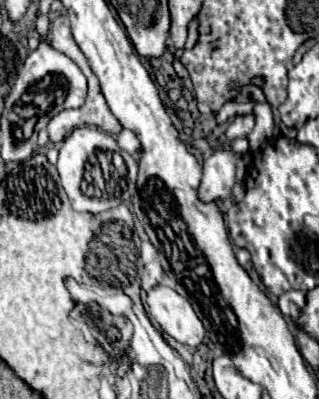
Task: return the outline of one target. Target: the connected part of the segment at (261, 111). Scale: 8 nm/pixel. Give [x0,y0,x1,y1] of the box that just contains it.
[247,101,274,151]

